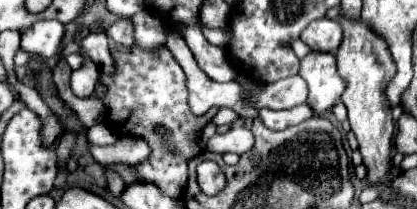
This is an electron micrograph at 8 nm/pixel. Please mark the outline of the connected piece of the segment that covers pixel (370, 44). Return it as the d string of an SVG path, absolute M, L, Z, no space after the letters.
M339 16L339 22L343 26L343 44L337 50L337 70L339 76L345 80L345 92L341 96L341 102L347 108L347 118L351 122L351 130L357 136L359 152L363 156L363 162L369 170L367 178L371 184L387 182L389 172L389 158L391 158L391 138L393 138L393 118L391 108L385 98L385 86L389 78L393 78L393 60L389 58L389 52L385 50L385 42L377 38L369 26L365 26L361 20L351 22Z

